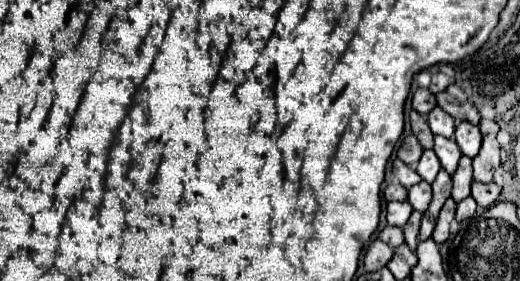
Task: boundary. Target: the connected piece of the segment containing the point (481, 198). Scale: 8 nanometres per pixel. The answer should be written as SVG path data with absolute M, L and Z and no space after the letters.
M472 182L472 198L476 200L476 204L486 210L490 208L500 196L500 186L490 182L490 184L480 184L480 182Z

